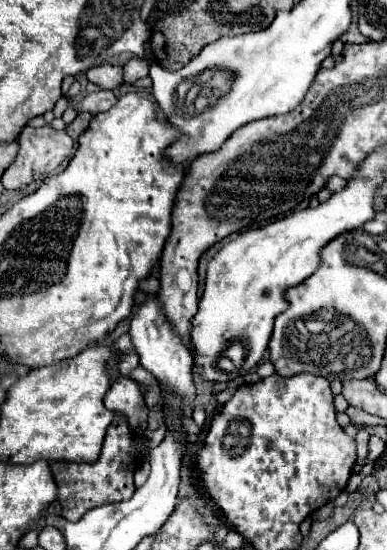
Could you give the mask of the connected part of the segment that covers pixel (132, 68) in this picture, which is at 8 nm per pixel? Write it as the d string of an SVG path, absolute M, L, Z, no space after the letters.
M131 59L127 65L123 65L125 71L125 83L135 83L141 77L149 75L149 63L145 59Z

